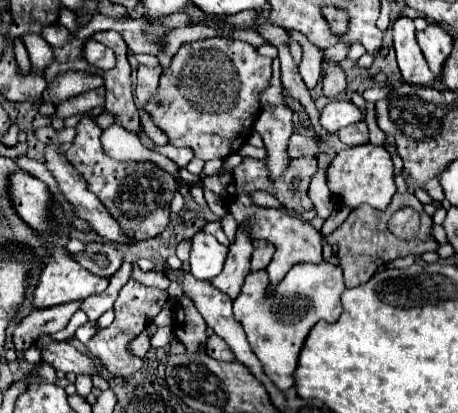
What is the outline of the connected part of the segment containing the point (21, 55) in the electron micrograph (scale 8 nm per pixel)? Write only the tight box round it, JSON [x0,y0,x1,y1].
[17,40,31,74]

